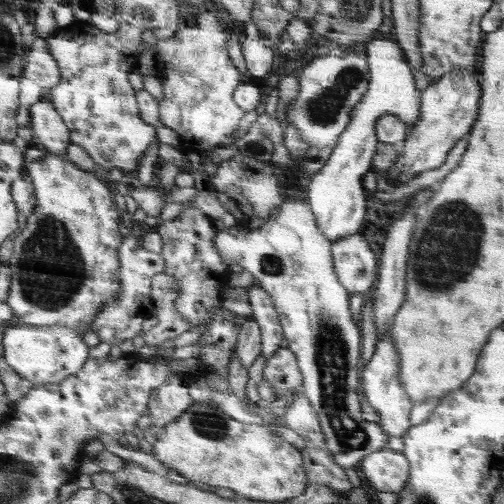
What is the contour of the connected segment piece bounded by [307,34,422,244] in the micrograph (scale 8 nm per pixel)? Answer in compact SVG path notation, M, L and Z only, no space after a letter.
M388 34L366 44L365 53L370 67L370 86L364 97L355 106L351 124L339 138L326 164L311 178L307 185L307 197L315 214L321 233L332 243L358 232L364 216L362 178L372 166L378 148L376 122L386 114L395 115L407 124L407 129L420 117L421 91L416 86L414 69L407 63L402 48Z

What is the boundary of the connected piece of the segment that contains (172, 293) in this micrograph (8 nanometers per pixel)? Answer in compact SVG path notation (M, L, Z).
M160 273L152 282L152 298L154 299L154 312L159 323L146 332L140 332L146 344L158 346L168 340L174 340L188 330L192 330L193 322L190 322L177 307L181 293L181 282L171 274Z

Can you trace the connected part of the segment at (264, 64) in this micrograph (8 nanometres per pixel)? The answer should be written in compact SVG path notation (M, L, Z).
M240 37L241 50L250 80L260 82L260 78L272 78L270 73L274 62L270 45L262 38L249 40Z

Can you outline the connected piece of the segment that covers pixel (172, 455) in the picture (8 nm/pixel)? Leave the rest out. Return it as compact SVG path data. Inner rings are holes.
M210 401L195 402L176 422L166 426L155 446L155 458L192 481L231 489L238 497L262 502L288 502L307 491L307 472L302 452L278 436L270 426L234 420Z

